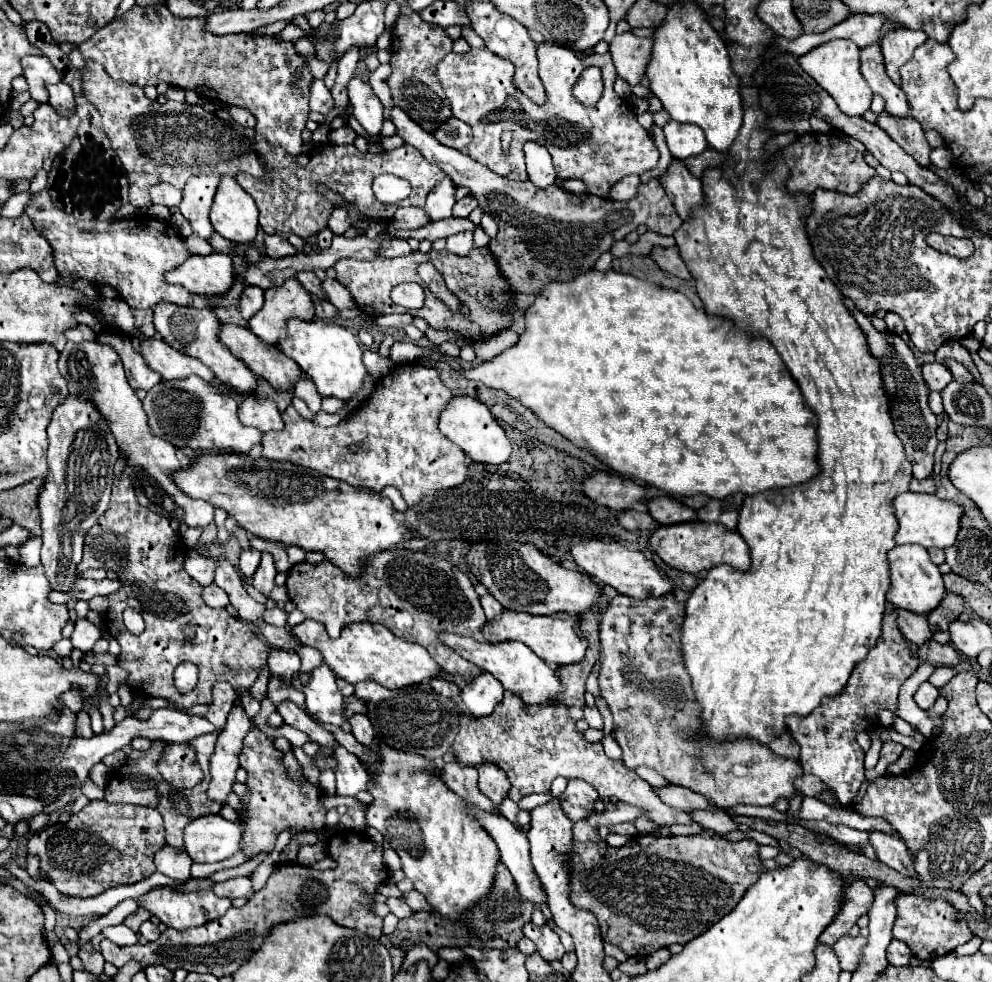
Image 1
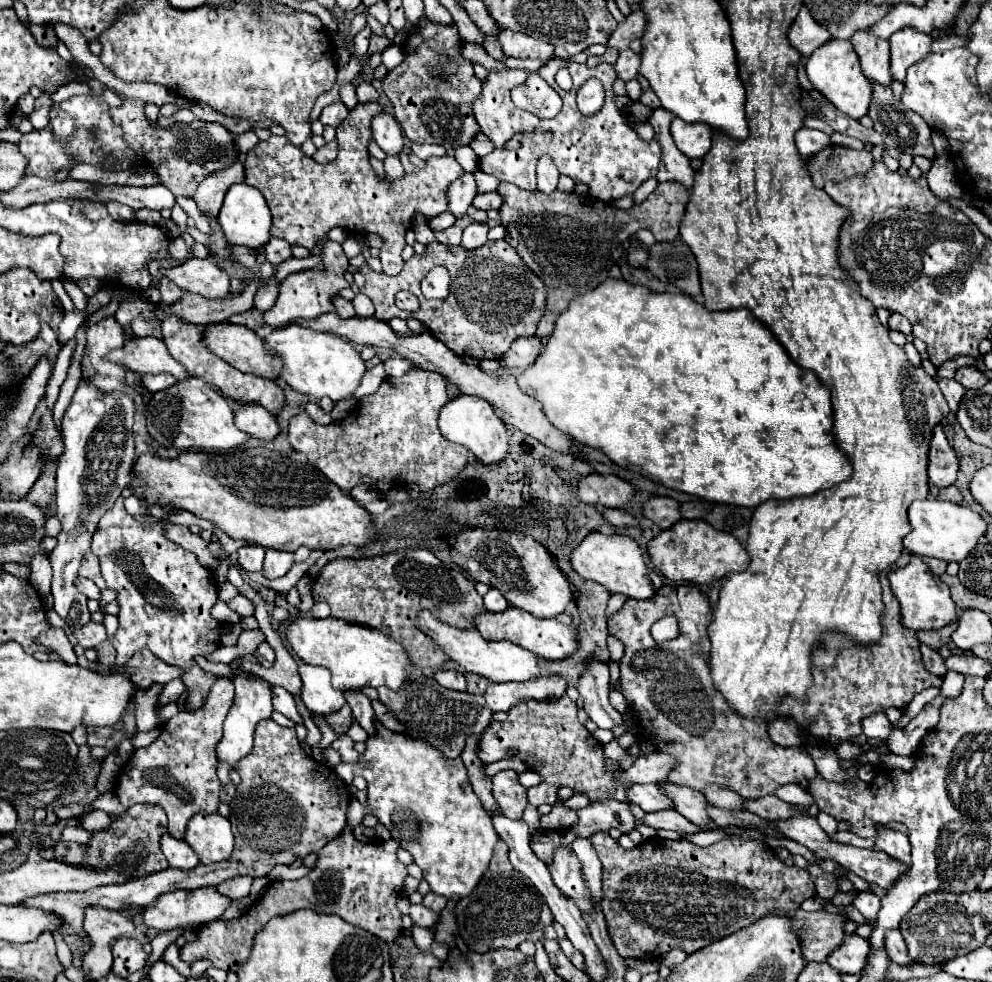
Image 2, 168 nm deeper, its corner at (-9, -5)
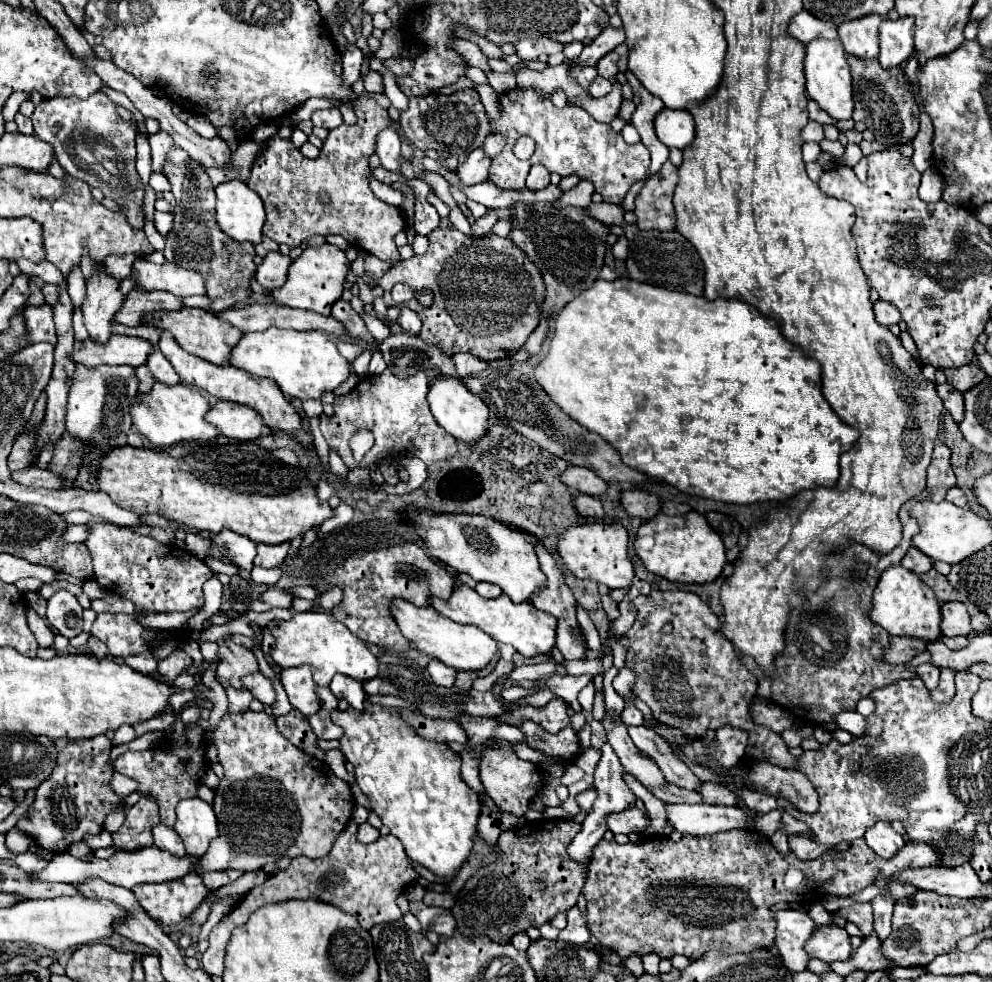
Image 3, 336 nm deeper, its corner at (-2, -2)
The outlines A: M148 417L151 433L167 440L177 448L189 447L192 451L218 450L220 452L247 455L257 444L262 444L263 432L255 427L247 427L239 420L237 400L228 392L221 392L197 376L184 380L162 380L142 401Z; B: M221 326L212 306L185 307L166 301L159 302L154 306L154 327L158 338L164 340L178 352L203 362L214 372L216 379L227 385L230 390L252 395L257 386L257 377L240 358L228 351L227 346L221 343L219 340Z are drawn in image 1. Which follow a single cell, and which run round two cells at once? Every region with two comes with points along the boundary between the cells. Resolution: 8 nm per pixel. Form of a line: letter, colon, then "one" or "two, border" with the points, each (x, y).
A: one
B: one

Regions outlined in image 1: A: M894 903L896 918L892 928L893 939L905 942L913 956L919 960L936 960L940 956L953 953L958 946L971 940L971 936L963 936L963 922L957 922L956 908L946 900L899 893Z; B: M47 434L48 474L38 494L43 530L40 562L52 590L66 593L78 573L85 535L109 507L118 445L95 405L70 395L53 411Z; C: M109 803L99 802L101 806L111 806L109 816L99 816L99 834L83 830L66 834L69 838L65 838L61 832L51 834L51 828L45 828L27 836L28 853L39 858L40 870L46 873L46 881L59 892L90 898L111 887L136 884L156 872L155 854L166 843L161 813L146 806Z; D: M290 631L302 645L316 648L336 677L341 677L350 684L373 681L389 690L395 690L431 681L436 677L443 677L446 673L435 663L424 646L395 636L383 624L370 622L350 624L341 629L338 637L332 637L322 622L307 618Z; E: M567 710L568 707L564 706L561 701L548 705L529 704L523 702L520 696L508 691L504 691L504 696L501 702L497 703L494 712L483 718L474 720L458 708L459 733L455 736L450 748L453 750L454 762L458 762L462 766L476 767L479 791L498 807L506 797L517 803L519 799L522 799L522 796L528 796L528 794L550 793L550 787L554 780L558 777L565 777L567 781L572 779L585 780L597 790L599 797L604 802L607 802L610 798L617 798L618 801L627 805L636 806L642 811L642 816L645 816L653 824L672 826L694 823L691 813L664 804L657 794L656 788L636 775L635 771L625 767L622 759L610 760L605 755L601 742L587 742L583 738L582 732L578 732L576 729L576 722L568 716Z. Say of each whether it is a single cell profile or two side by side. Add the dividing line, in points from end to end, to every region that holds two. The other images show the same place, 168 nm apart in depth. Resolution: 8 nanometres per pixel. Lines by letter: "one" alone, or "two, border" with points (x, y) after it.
A: one
B: one
C: one
D: one
E: two, border (476, 767), (483, 762), (496, 763), (507, 777), (509, 783), (508, 796)

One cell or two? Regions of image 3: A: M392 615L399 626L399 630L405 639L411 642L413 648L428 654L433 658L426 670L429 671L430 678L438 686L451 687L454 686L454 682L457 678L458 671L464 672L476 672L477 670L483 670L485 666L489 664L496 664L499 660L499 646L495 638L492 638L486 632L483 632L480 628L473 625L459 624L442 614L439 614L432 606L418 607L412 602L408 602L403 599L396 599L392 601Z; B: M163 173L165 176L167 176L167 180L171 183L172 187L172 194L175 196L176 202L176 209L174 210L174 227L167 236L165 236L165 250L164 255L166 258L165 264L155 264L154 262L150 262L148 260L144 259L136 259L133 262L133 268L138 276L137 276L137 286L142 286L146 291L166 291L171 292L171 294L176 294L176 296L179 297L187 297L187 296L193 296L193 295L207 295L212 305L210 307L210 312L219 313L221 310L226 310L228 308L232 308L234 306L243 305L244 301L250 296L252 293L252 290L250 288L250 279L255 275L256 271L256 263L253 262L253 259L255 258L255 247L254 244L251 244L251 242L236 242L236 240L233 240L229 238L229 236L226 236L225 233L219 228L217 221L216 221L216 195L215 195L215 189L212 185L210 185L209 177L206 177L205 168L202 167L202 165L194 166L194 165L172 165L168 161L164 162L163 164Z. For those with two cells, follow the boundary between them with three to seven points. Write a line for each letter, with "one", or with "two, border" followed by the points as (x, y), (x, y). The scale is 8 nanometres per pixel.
A: two, border (433, 659), (439, 659), (457, 671)
B: two, border (166, 261), (175, 262), (181, 266), (198, 271), (204, 277), (206, 293)

